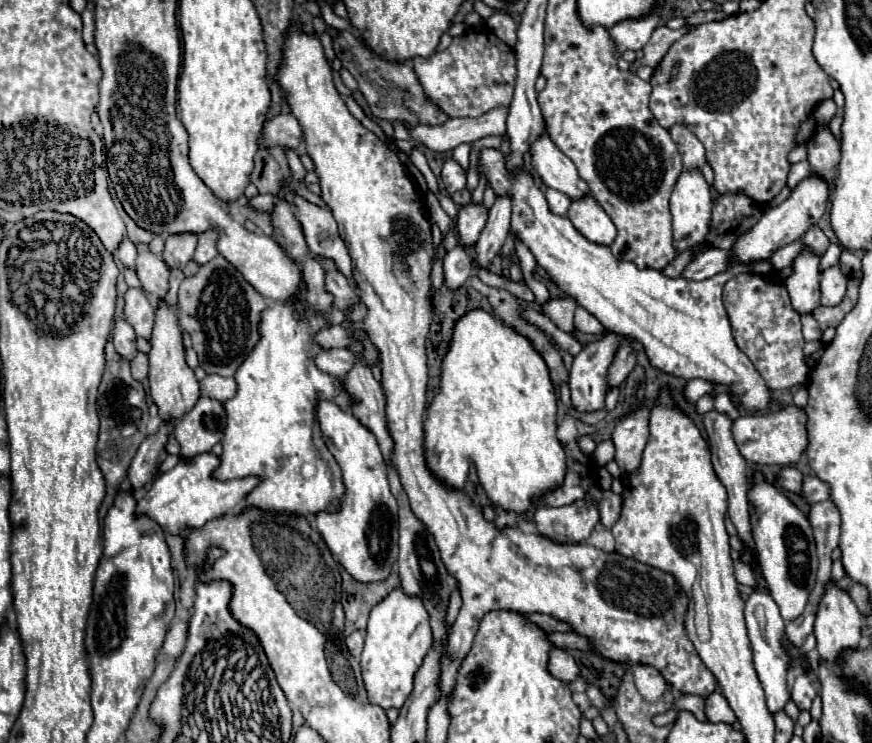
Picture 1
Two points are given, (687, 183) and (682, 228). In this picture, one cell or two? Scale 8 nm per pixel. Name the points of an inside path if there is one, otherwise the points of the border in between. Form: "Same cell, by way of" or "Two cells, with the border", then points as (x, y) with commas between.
Same cell, by way of (690, 201), (690, 213)

